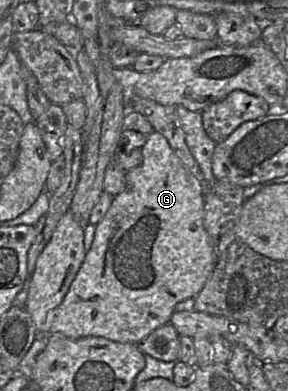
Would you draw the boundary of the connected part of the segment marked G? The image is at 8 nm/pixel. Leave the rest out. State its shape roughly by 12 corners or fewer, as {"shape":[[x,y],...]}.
{"shape":[[154,129],[49,334],[136,344],[218,257]]}

